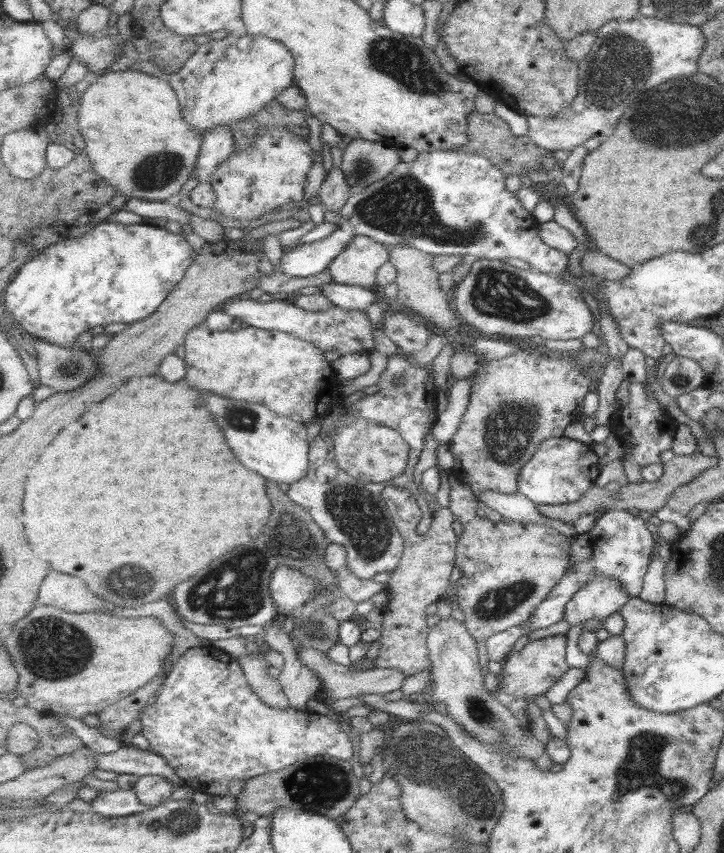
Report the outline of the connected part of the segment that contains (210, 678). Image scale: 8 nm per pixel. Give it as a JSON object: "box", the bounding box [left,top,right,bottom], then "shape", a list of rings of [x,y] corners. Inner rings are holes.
{"box":[140,645,356,798],"shape":[[[213,645],[191,648],[179,658],[179,661],[166,678],[166,682],[164,682],[159,692],[157,701],[143,711],[140,721],[143,725],[143,731],[141,733],[149,739],[151,744],[150,748],[160,753],[162,756],[165,756],[172,765],[172,768],[176,769],[178,776],[181,776],[187,782],[187,785],[192,787],[195,791],[206,792],[209,795],[216,794],[218,796],[241,798],[249,780],[256,778],[256,776],[268,774],[269,772],[280,772],[296,764],[299,760],[311,756],[329,754],[330,756],[336,756],[342,760],[349,761],[352,761],[352,758],[356,756],[354,742],[352,742],[352,738],[344,732],[342,724],[338,724],[338,721],[336,722],[328,716],[311,712],[309,709],[307,711],[299,711],[292,706],[287,709],[281,709],[280,707],[273,707],[271,704],[268,704],[267,701],[252,688],[247,673],[244,672],[241,663],[230,654]]]}

